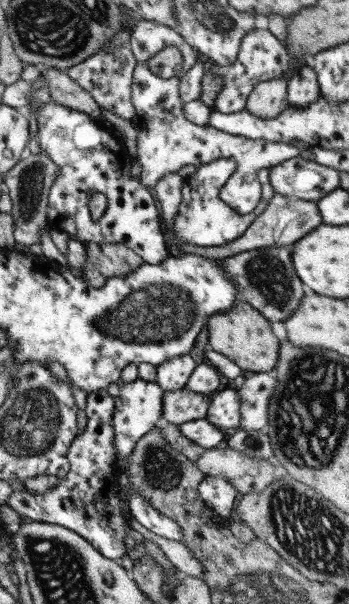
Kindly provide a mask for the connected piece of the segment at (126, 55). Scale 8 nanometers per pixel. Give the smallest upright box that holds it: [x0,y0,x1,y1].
[64,45,138,120]

